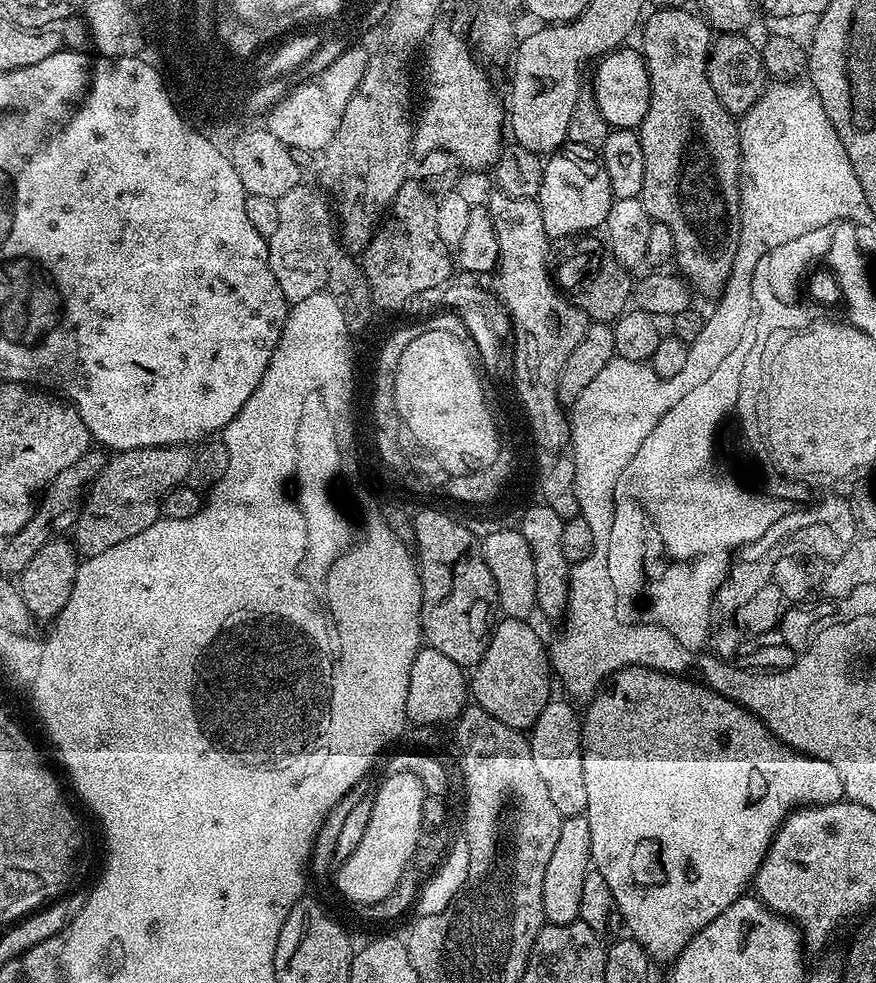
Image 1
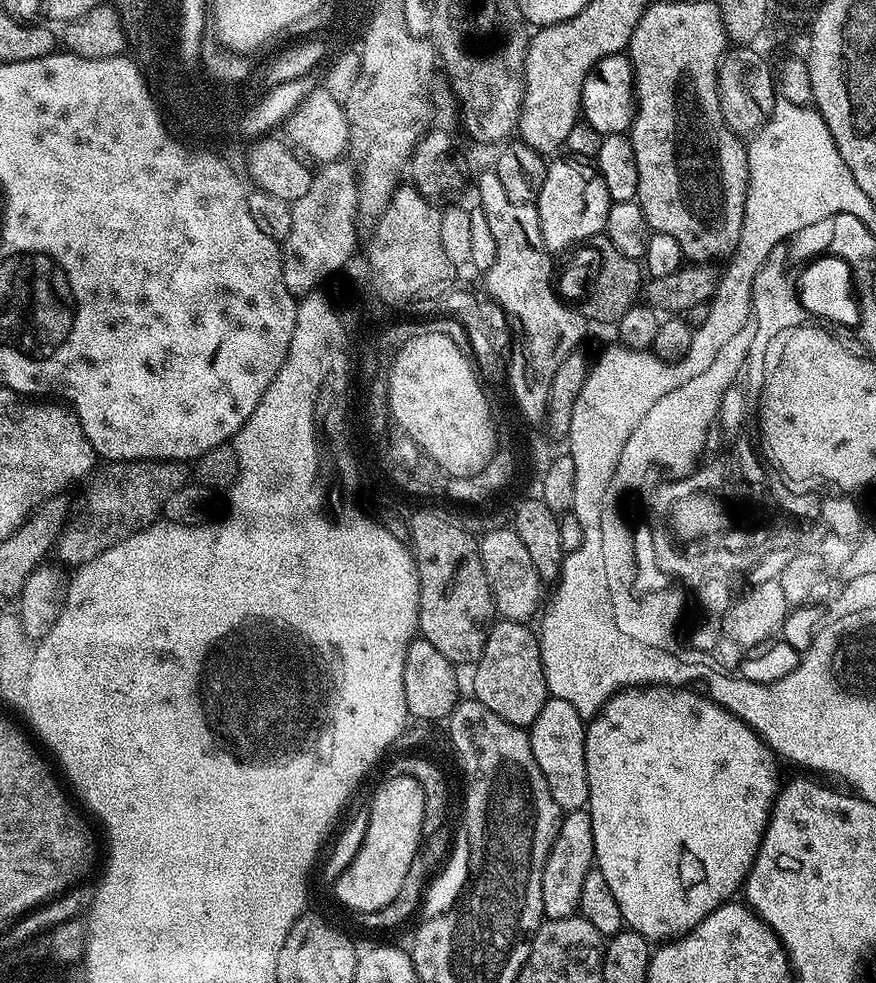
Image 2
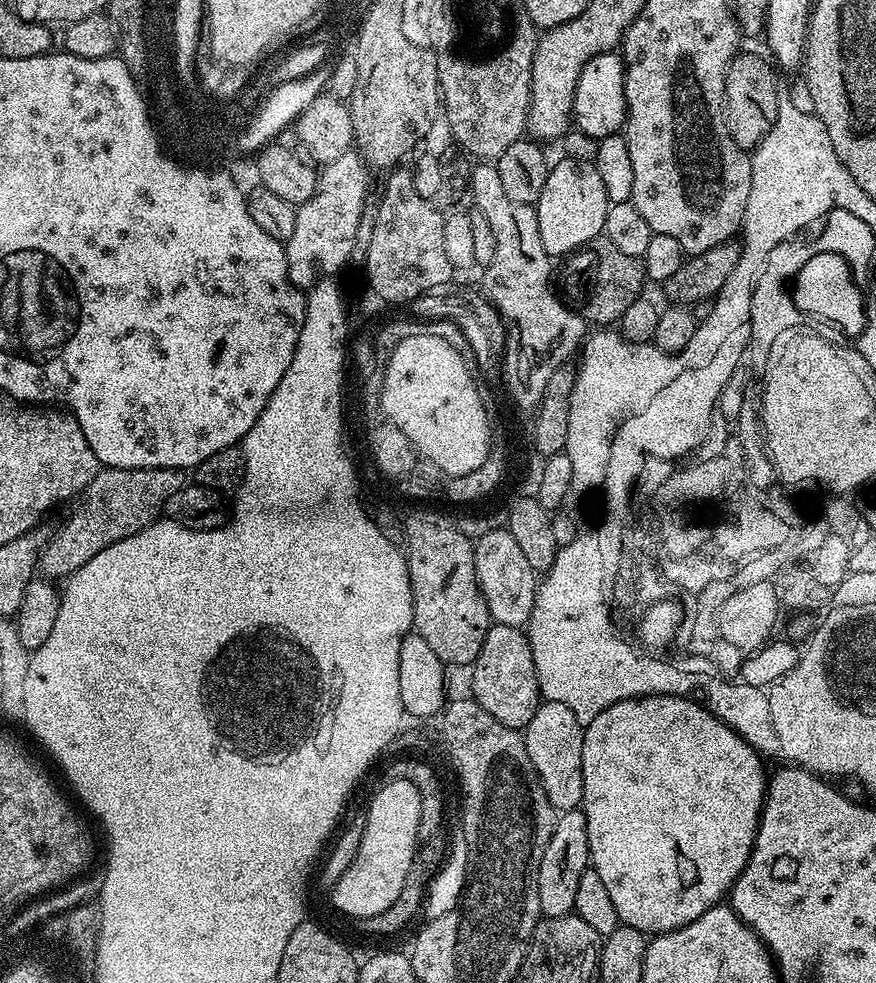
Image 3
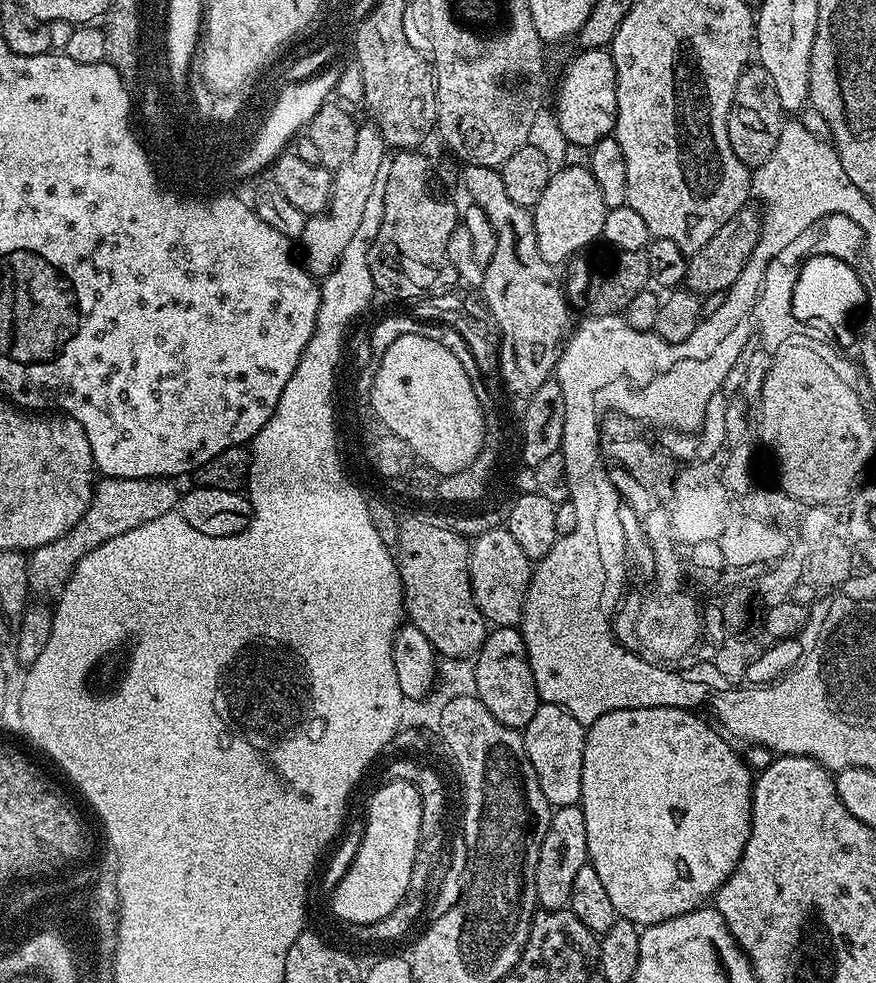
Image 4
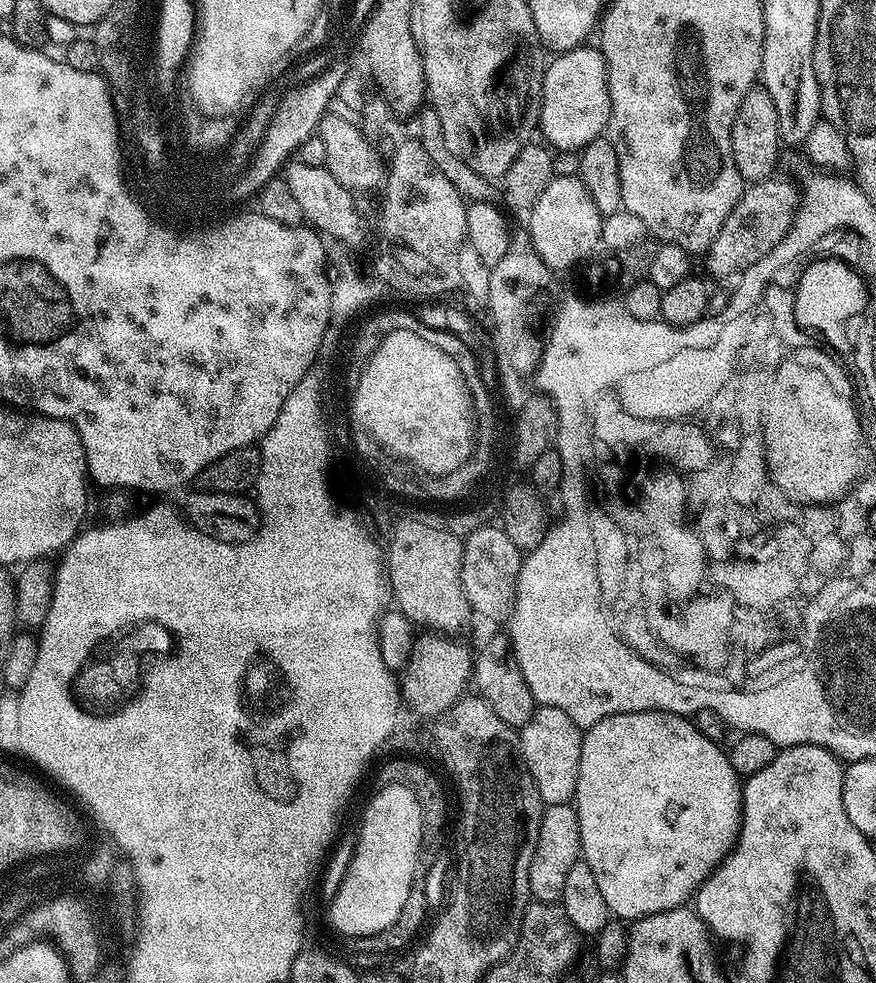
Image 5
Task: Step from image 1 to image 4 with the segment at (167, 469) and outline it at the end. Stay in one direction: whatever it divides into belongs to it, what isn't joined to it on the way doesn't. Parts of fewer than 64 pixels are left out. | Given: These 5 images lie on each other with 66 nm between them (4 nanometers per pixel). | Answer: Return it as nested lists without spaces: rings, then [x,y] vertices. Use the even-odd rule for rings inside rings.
[[[106,476],[97,479],[90,506],[79,522],[54,542],[31,549],[27,557],[29,593],[49,601],[59,597],[76,563],[90,550],[102,546],[102,542],[110,542],[110,538],[118,538],[118,534],[126,534],[126,530],[134,530],[134,526],[146,526],[146,522],[154,522],[154,518],[162,518],[162,514],[173,511],[178,504],[178,491],[172,484],[175,483],[168,478]]]

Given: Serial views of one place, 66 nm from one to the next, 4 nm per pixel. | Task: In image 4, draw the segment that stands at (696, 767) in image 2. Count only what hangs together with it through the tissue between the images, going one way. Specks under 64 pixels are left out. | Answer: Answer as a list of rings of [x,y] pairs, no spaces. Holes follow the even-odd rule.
[[[658,706],[657,708],[627,708],[626,710],[610,710],[610,714],[602,714],[602,718],[598,718],[592,723],[592,725],[590,725],[584,738],[582,794],[580,795],[579,807],[584,809],[584,817],[586,818],[586,846],[588,847],[588,858],[594,866],[594,870],[598,870],[598,878],[602,881],[602,887],[606,890],[606,895],[610,897],[610,903],[614,905],[617,917],[622,920],[634,922],[637,926],[647,926],[650,924],[657,924],[658,922],[666,922],[670,918],[678,918],[682,914],[692,912],[695,908],[707,905],[710,900],[710,894],[717,892],[717,890],[719,890],[719,888],[721,888],[726,881],[728,881],[730,874],[738,866],[738,862],[746,850],[746,842],[750,838],[750,830],[752,829],[752,785],[754,783],[754,772],[751,772],[751,770],[748,769],[742,761],[740,761],[739,754],[727,744],[729,741],[725,739],[725,737],[721,735],[715,727],[712,729],[702,717],[696,715],[700,714],[686,708],[667,708],[666,706]]]

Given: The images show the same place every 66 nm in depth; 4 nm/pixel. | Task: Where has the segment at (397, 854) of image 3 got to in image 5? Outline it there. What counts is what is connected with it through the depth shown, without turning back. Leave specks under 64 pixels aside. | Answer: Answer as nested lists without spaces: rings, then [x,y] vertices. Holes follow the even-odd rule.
[[[388,788],[387,791],[373,795],[363,809],[369,815],[368,824],[364,824],[364,840],[359,839],[360,857],[356,856],[358,860],[352,864],[352,876],[344,880],[344,888],[340,888],[340,896],[336,896],[336,908],[332,908],[336,925],[347,930],[352,938],[378,934],[386,930],[386,926],[394,926],[398,914],[402,914],[406,894],[410,894],[408,875],[414,870],[414,860],[417,859],[416,840],[420,840],[422,833],[422,818],[420,812],[416,812],[416,800],[412,800],[404,788]]]

